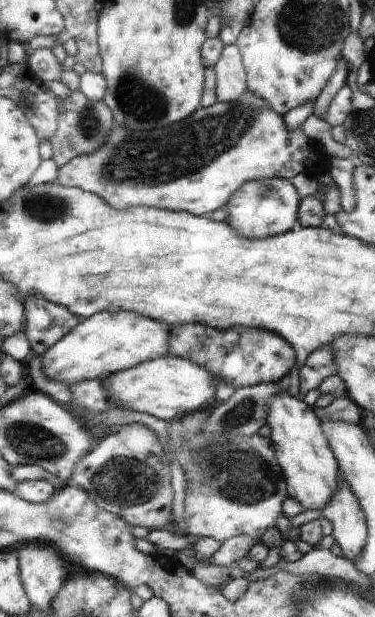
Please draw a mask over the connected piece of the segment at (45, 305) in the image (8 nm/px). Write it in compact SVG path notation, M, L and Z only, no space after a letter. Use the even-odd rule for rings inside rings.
M32 292L24 298L26 308L26 338L30 348L39 356L56 342L62 340L70 330L83 321L63 306L54 304L40 294Z

